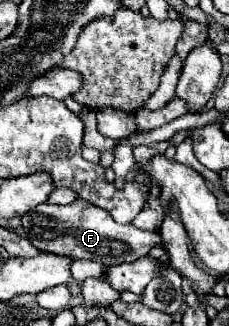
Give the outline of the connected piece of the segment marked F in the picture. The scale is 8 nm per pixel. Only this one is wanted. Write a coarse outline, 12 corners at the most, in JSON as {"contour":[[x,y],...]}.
{"contour":[[76,199],[40,203],[22,227],[44,253],[136,261],[160,235]]}

